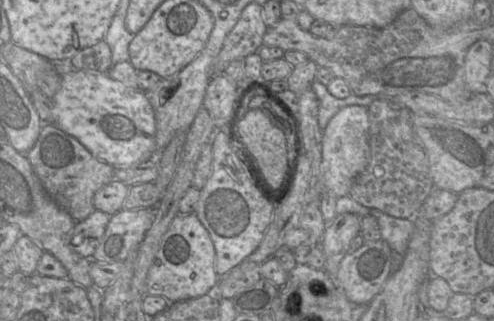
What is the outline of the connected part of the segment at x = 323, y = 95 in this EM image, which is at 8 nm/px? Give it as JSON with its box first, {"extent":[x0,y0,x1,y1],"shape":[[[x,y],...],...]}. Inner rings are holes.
{"extent":[311,80,376,131],"shape":[[[318,80],[313,82],[311,89],[314,91],[319,101],[318,124],[321,131],[326,128],[330,119],[343,107],[349,105],[361,105],[368,108],[376,98],[374,95],[361,97],[352,93],[345,99],[339,99],[330,94],[327,86]]]}

